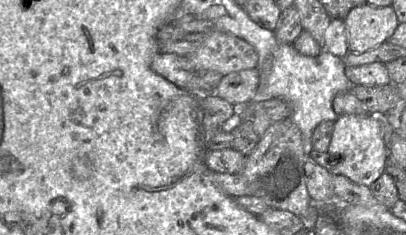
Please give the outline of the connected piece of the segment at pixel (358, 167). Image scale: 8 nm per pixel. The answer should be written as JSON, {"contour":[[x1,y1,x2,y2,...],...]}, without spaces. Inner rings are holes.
{"contour":[[340,115,334,122,333,134,328,149,330,171,341,174,352,182,369,187,384,172,388,159,388,146,382,137,379,116]]}

